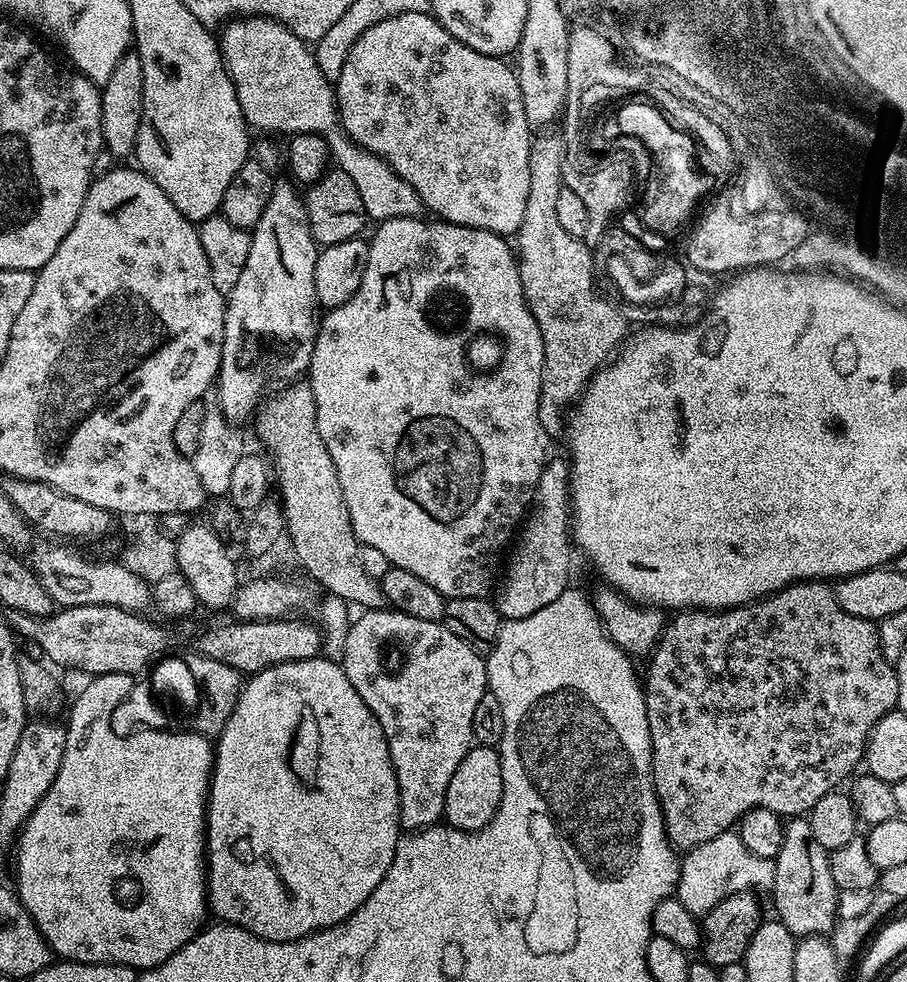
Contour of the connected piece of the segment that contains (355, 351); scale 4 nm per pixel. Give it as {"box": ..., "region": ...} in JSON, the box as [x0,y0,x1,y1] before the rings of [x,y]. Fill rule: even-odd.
{"box":[306,216,549,598],"region":[[[420,216],[390,218],[375,225],[376,233],[370,236],[368,246],[366,270],[358,290],[354,290],[354,298],[350,298],[350,302],[342,302],[342,306],[327,309],[319,317],[314,354],[306,376],[312,385],[316,403],[318,434],[322,434],[322,442],[326,450],[330,450],[330,458],[334,458],[334,470],[338,470],[342,498],[346,498],[350,526],[354,526],[357,540],[386,554],[391,567],[410,570],[410,574],[426,578],[426,582],[430,582],[430,586],[446,598],[487,597],[497,583],[502,557],[514,533],[521,527],[549,455],[544,445],[546,433],[538,418],[544,361],[541,331],[528,310],[517,253],[505,237],[490,230],[449,224],[439,218],[424,219]],[[481,334],[497,337],[502,345],[500,364],[491,372],[474,370],[466,359],[468,344],[473,336]]]}

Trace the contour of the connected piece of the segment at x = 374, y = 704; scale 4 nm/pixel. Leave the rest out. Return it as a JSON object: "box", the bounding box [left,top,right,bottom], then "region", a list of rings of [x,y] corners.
{"box":[342,610,488,830],"region":[[[364,610],[360,617],[353,619],[348,625],[346,646],[342,657],[342,667],[346,678],[350,678],[350,686],[358,690],[358,698],[370,706],[374,718],[378,718],[378,726],[382,726],[382,734],[386,734],[386,742],[390,750],[390,758],[394,766],[394,774],[398,778],[398,794],[400,795],[400,826],[404,830],[419,830],[431,828],[443,817],[446,806],[446,786],[450,786],[450,778],[454,778],[454,770],[458,770],[458,762],[466,758],[469,748],[473,747],[472,727],[474,726],[474,710],[482,699],[482,694],[488,691],[488,665],[481,653],[475,652],[458,634],[450,634],[443,622],[422,622],[422,618],[410,618],[395,610]]]}

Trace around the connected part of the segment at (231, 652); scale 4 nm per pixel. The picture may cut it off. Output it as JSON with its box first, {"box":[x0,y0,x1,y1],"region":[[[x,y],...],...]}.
{"box":[196,620,322,676],"region":[[[304,620],[233,621],[206,631],[196,644],[197,651],[215,661],[233,666],[241,675],[249,676],[272,665],[315,660],[322,652],[322,637]]]}

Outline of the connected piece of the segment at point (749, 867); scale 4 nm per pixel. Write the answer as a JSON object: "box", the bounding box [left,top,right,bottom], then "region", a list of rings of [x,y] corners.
{"box":[674,830,775,918],"region":[[[729,830],[710,838],[710,842],[702,842],[696,848],[687,849],[686,855],[680,861],[680,877],[674,896],[682,902],[682,906],[686,906],[686,910],[700,918],[730,894],[761,890],[760,888],[771,889],[775,869],[775,860],[750,854],[750,850],[742,846],[739,831]]]}

